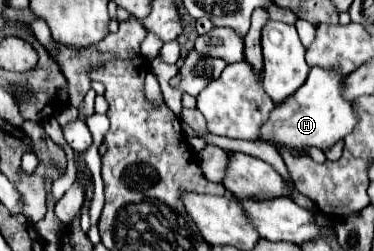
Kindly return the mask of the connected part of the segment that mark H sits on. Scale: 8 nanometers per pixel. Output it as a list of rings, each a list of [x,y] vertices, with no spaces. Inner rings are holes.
[[[312,67],[300,91],[274,107],[272,115],[260,131],[260,139],[272,143],[278,149],[290,149],[292,155],[308,155],[310,147],[318,147],[322,151],[330,149],[336,141],[344,139],[358,123],[352,103],[342,99],[342,85],[344,77],[340,73],[332,69]]]

